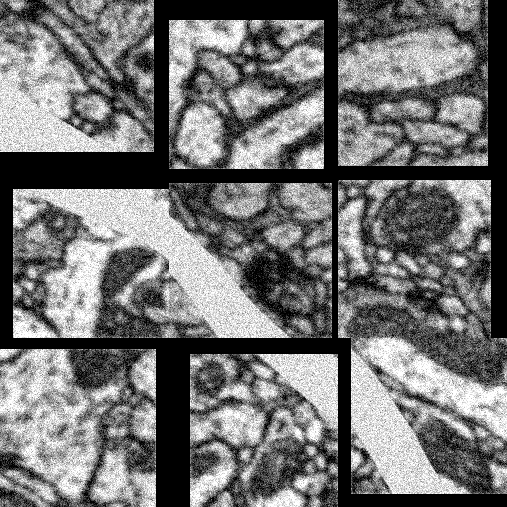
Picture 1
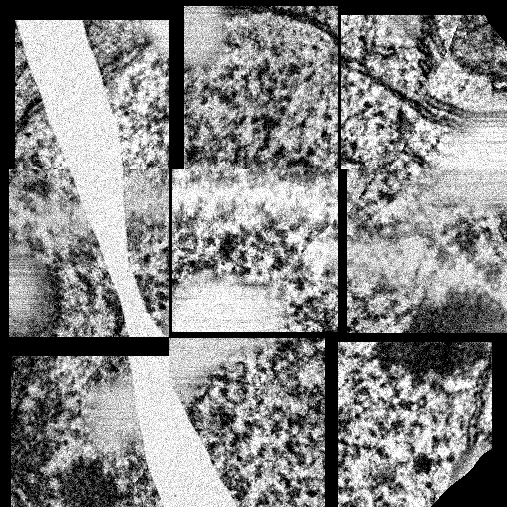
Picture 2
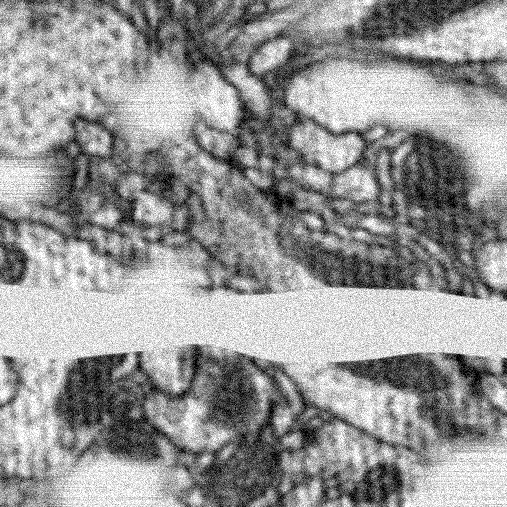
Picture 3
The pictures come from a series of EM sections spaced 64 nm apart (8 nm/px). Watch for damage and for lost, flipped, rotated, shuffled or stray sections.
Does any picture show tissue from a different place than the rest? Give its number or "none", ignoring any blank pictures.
2

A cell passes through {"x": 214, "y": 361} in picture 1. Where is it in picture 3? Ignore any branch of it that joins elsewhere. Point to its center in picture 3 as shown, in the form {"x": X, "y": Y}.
{"x": 169, "y": 360}

